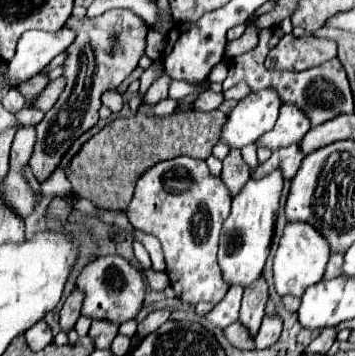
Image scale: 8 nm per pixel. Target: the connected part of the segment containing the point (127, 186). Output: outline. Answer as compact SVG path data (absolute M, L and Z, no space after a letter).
M194 108L174 112L168 118L152 118L150 114L140 112L130 118L116 118L82 146L66 176L76 194L86 200L94 200L94 206L106 210L126 210L132 200L136 180L154 164L176 156L206 160L212 154L214 144L220 140L220 130L226 118L228 116L220 110L198 112Z

